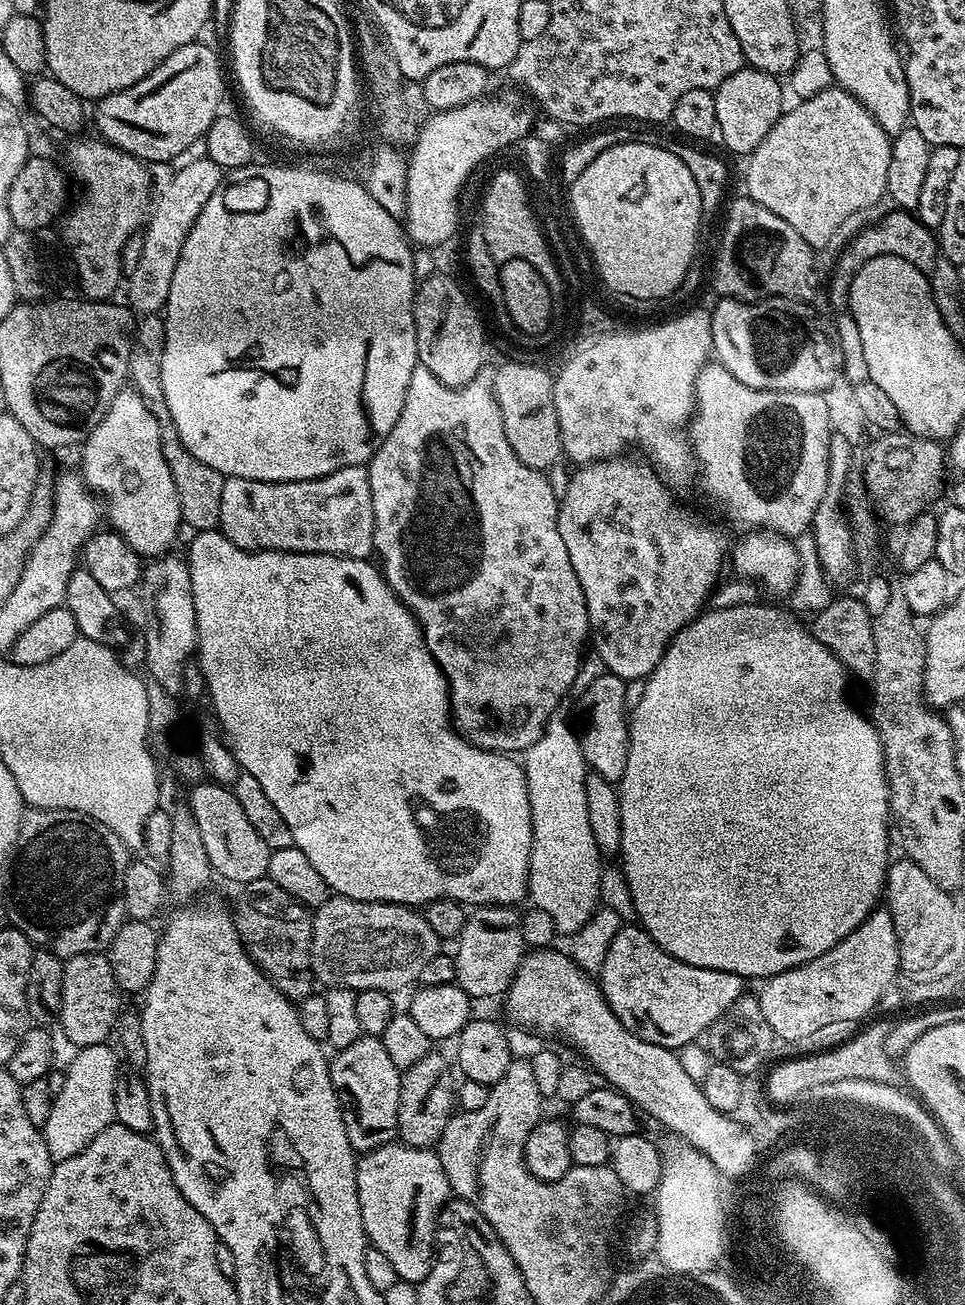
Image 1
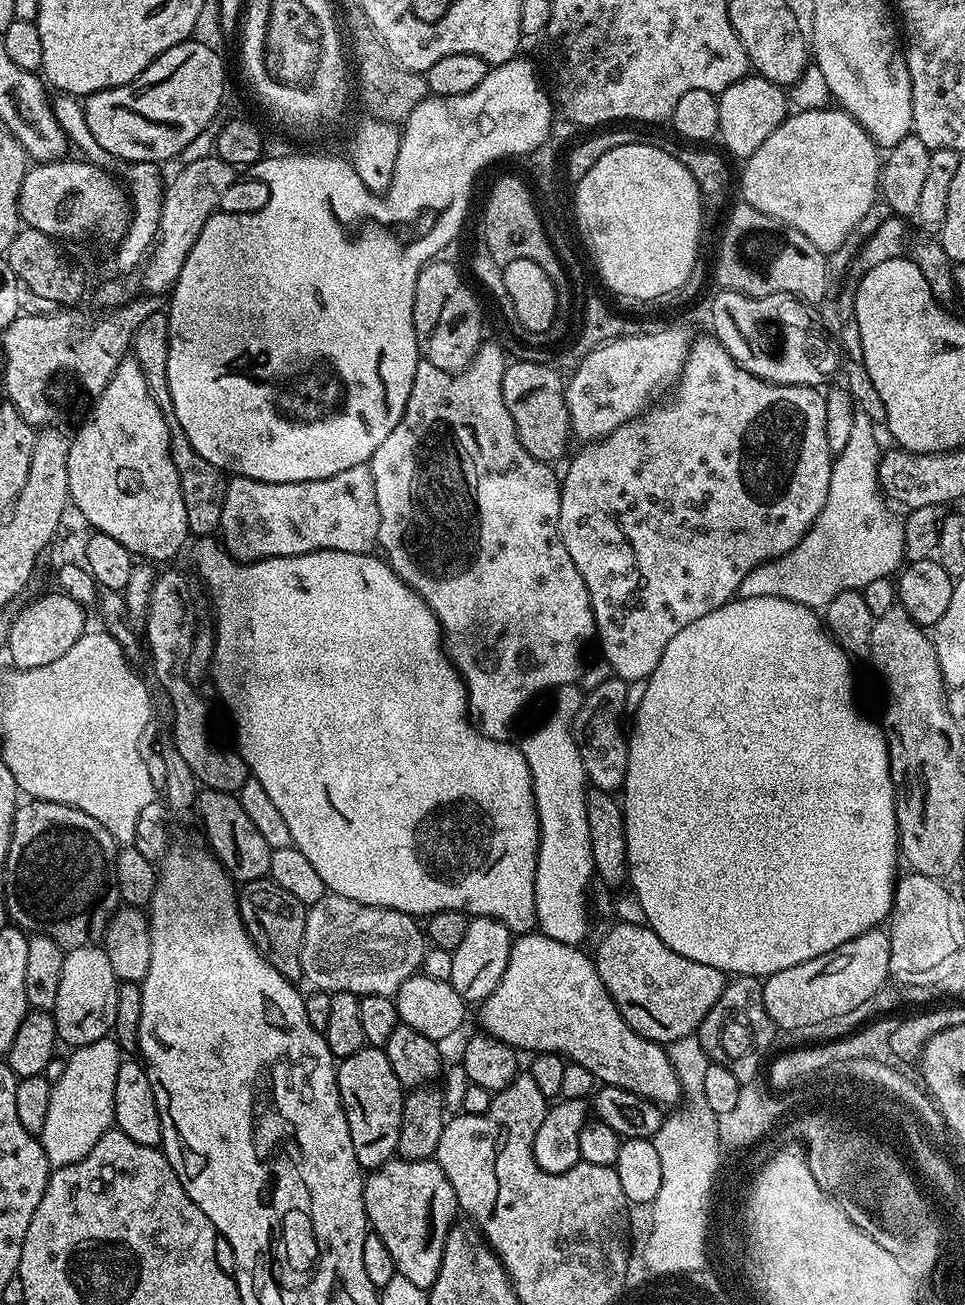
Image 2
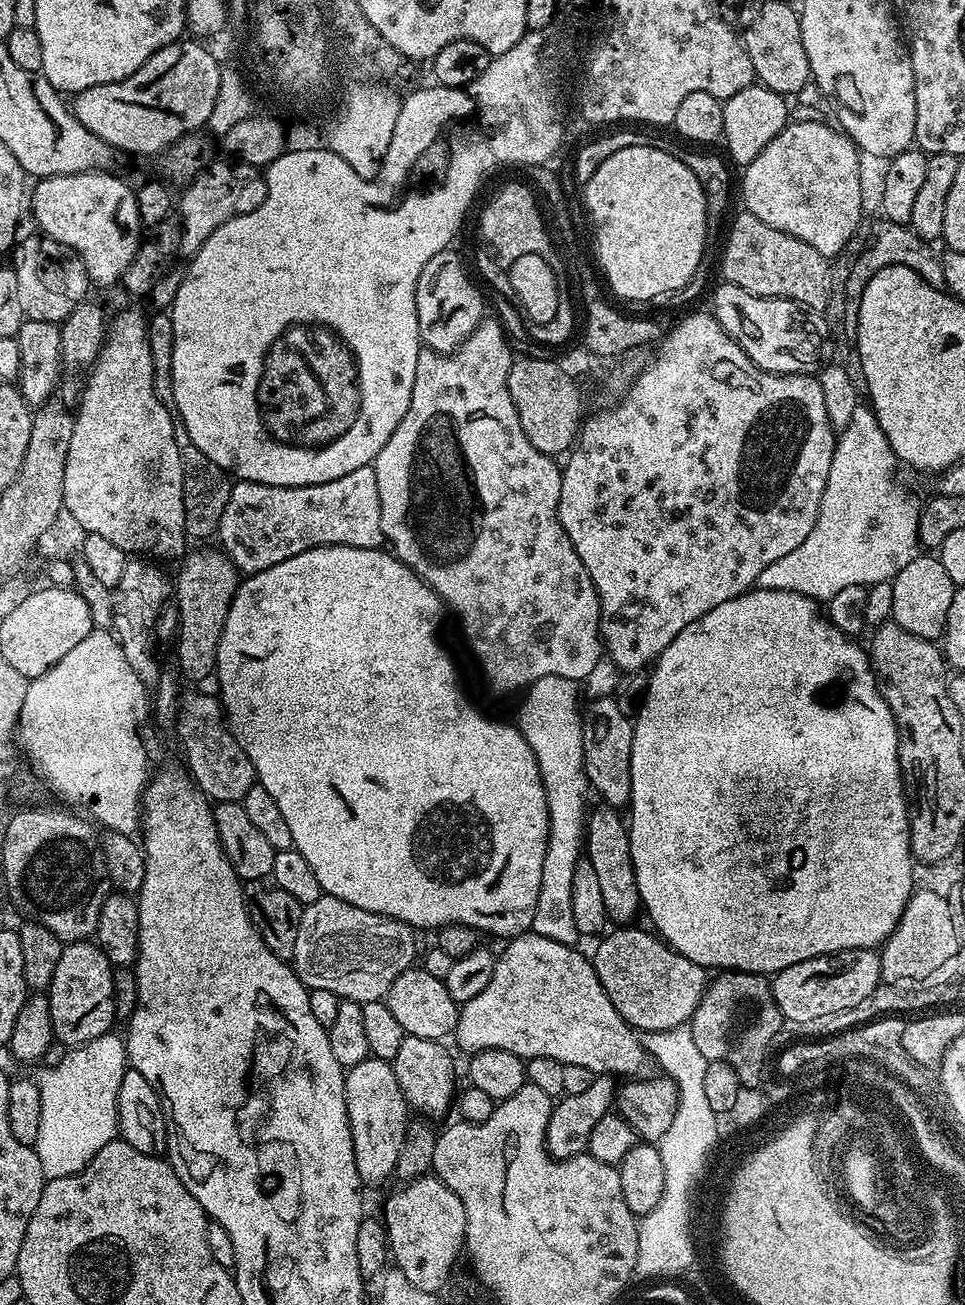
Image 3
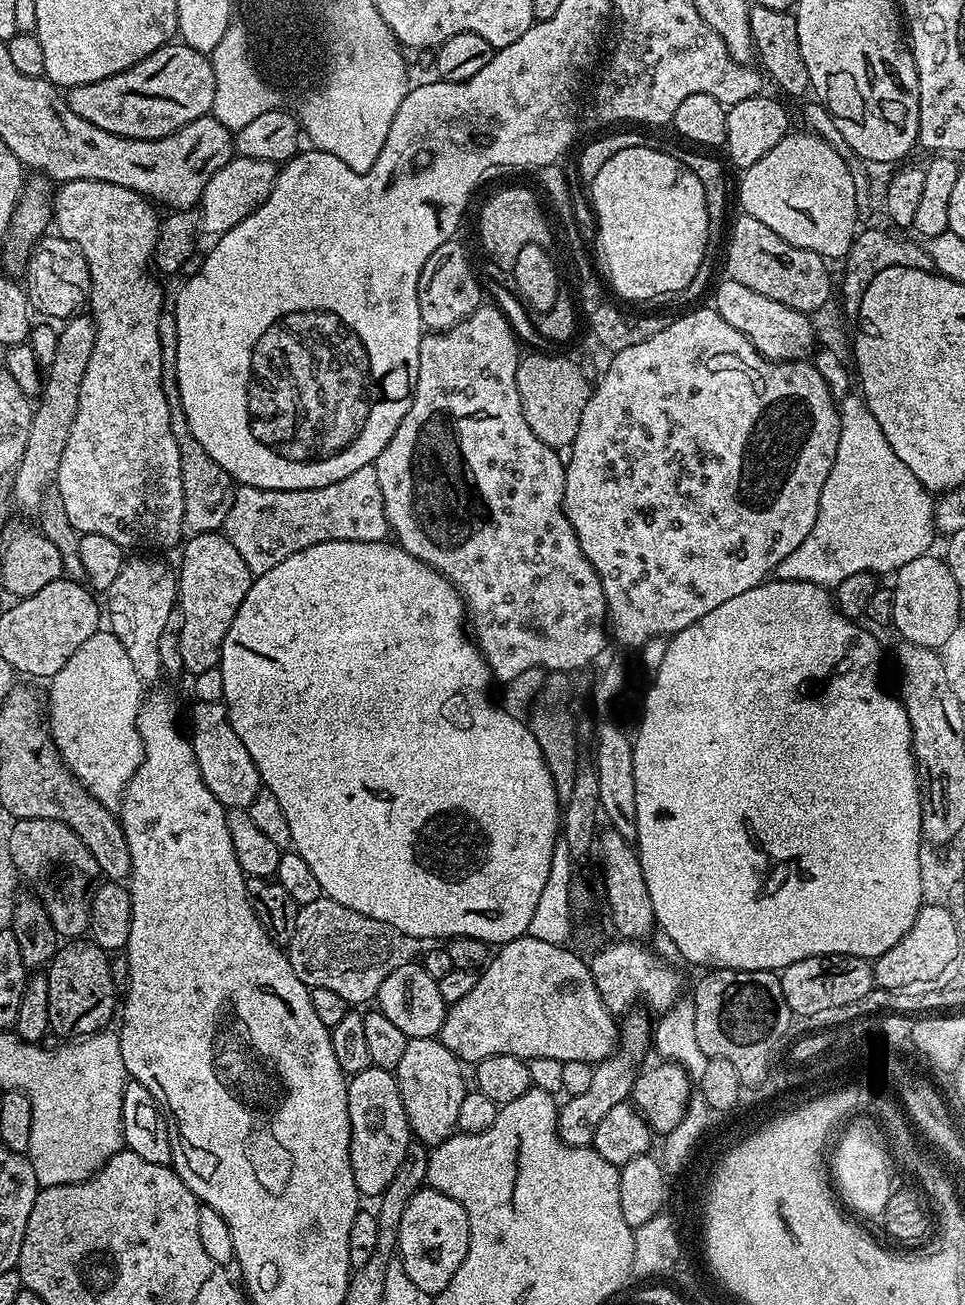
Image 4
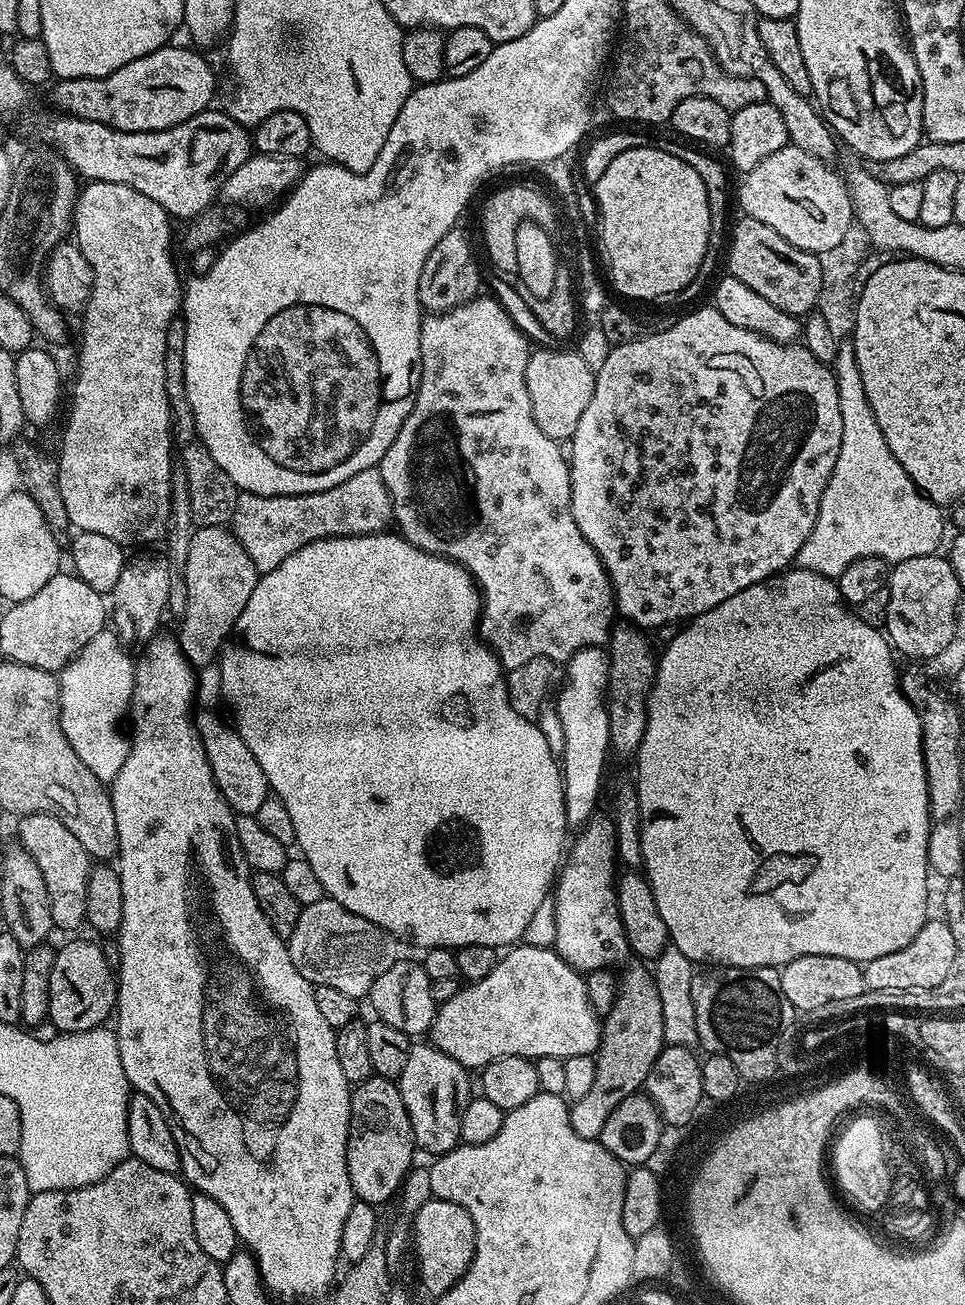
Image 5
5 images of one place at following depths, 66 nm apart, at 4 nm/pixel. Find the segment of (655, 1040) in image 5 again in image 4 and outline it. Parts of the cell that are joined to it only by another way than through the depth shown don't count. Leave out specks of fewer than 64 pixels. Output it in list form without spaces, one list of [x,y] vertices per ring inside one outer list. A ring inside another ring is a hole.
[[[629,1011],[619,1021],[616,1050],[595,1065],[594,1079],[591,1080],[589,1088],[582,1094],[567,1097],[563,1101],[565,1104],[559,1105],[556,1114],[556,1129],[560,1135],[560,1141],[566,1146],[571,1148],[589,1147],[594,1138],[594,1130],[598,1130],[605,1114],[614,1106],[625,1103],[631,1097],[634,1082],[645,1063],[645,1061],[643,1062],[644,1055],[653,1047],[653,1021],[651,1019],[648,1021],[649,1013],[647,1011],[644,1011],[645,1013],[640,1011]]]

